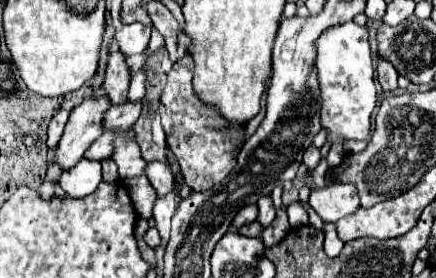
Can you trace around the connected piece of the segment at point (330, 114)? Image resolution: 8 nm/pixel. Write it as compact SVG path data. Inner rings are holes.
M344 22L330 26L314 44L320 86L320 124L328 132L328 142L348 142L348 140L368 140L370 134L370 114L376 106L376 86L374 86L374 62L368 44L368 30L356 26L354 22Z

